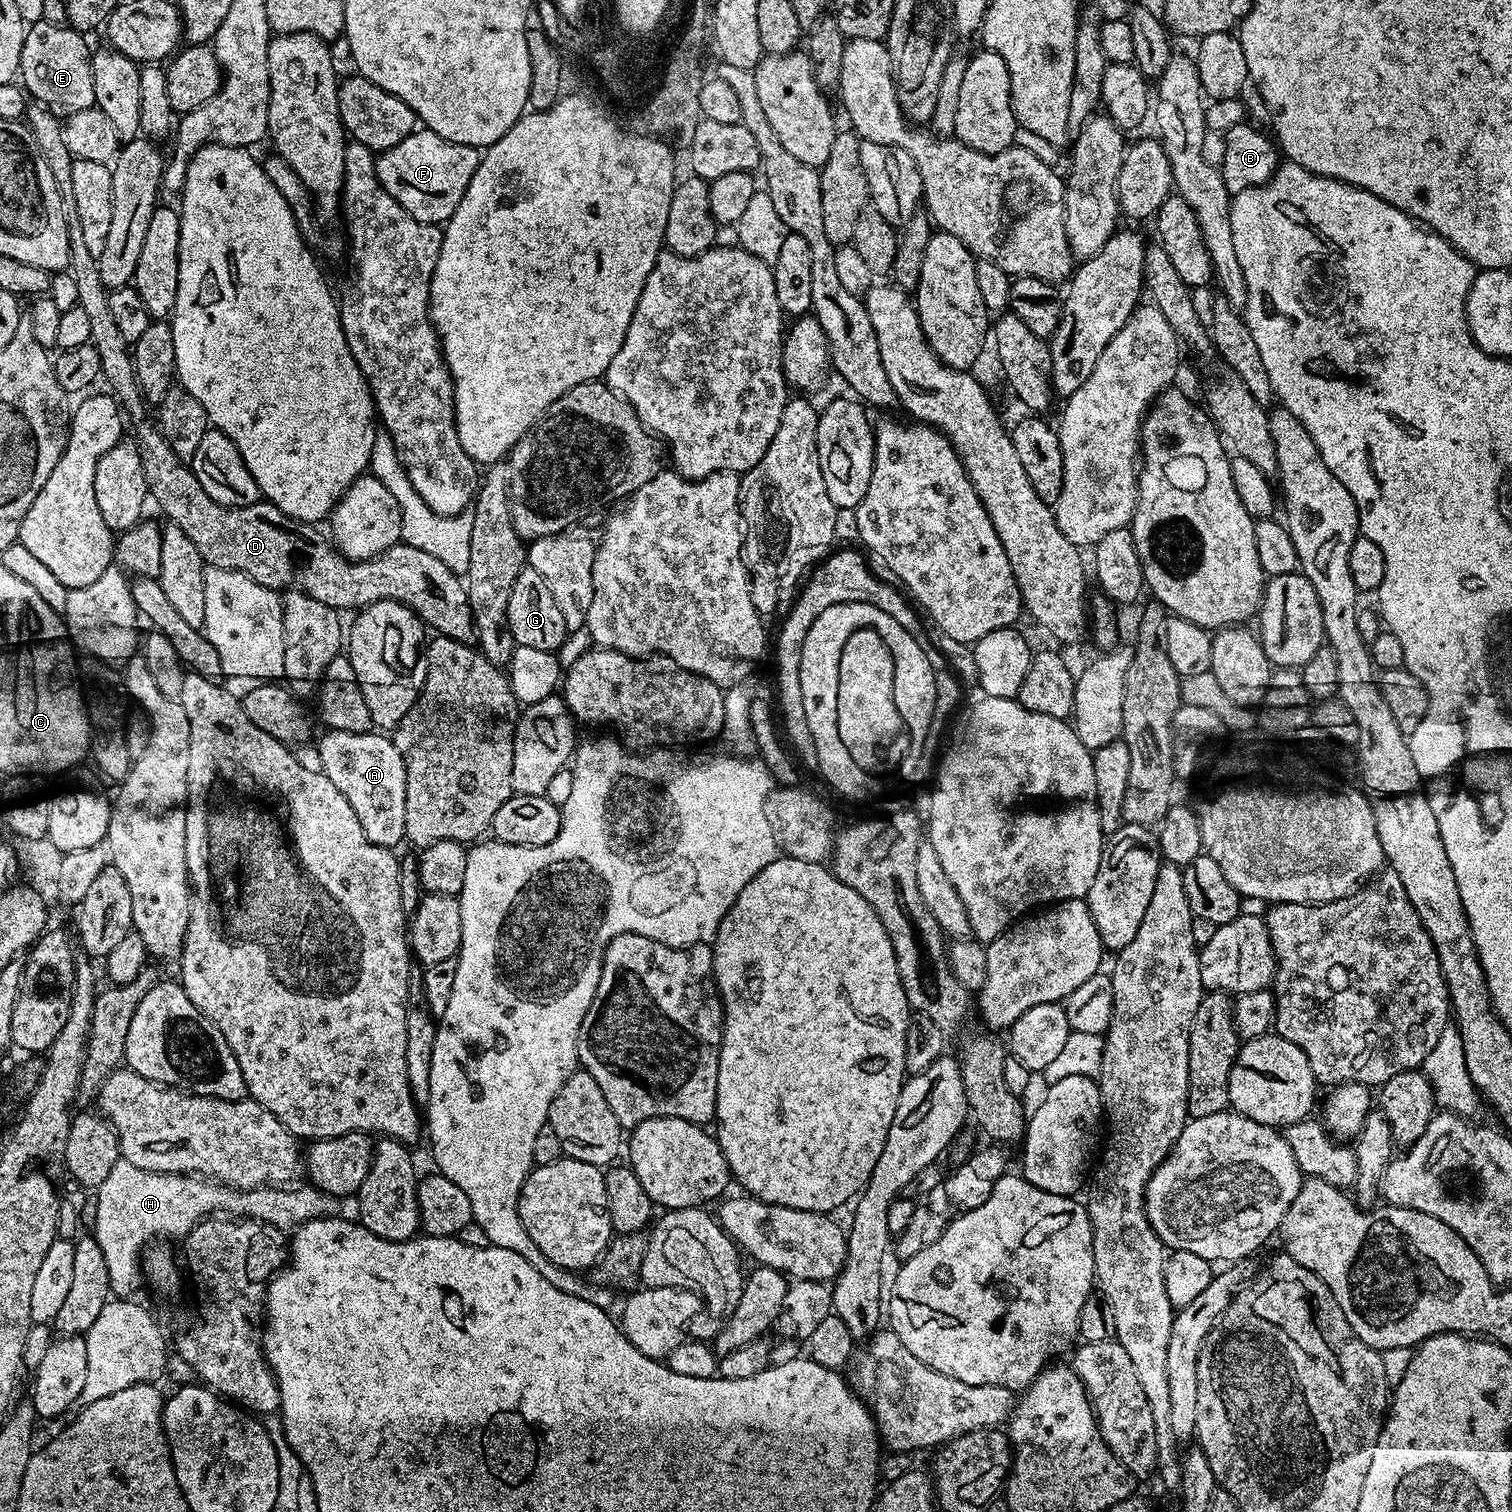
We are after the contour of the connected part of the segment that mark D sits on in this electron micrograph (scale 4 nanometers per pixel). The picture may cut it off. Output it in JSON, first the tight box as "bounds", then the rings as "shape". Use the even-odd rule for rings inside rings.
{"bounds":[134,420,474,644],"shape":[[[148,420],[137,422],[134,443],[142,458],[142,474],[146,474],[146,486],[151,503],[153,505],[156,503],[168,515],[167,523],[178,526],[178,530],[182,530],[182,534],[186,534],[186,538],[194,542],[194,547],[198,550],[198,554],[202,554],[207,567],[245,572],[264,588],[295,589],[297,592],[305,592],[310,598],[318,598],[318,602],[337,610],[345,610],[344,608],[359,610],[379,600],[405,603],[415,612],[420,623],[433,633],[463,644],[473,643],[474,625],[465,581],[448,566],[438,562],[438,558],[426,554],[426,550],[414,550],[414,546],[397,542],[370,560],[347,560],[336,551],[331,539],[325,533],[323,536],[322,533],[315,532],[317,530],[315,527],[288,519],[280,513],[278,506],[261,502],[245,508],[227,508],[214,502],[214,498],[210,498],[210,494],[202,490],[191,467],[180,460],[178,454],[174,454],[170,442],[153,421],[152,424]]]}

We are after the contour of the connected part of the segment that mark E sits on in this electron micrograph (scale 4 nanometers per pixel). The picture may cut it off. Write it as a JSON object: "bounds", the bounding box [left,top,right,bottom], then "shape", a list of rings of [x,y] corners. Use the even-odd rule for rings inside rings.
{"bounds":[17,19,95,120],"shape":[[[41,19],[31,23],[26,30],[17,53],[18,74],[24,90],[61,120],[95,107],[92,52],[85,42],[85,35],[67,25]]]}

